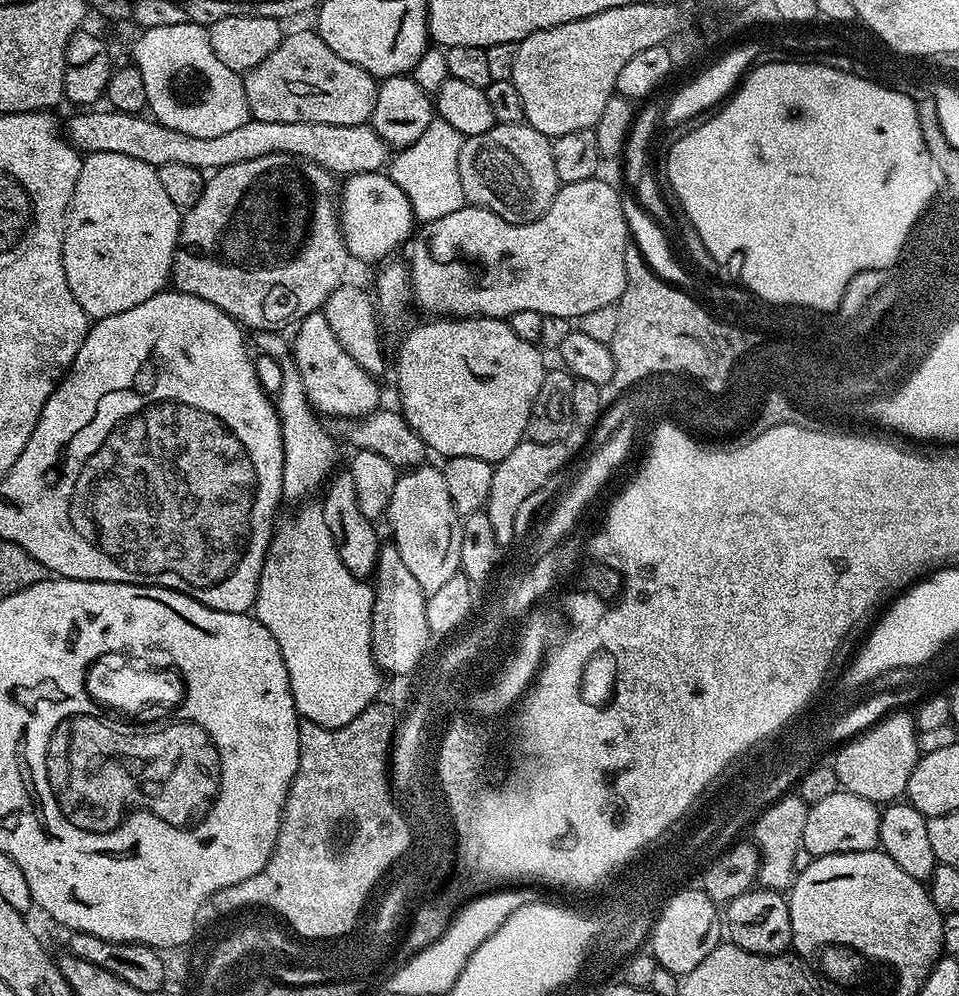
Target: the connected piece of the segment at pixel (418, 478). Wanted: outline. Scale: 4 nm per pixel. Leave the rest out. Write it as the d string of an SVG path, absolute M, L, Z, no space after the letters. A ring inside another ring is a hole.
M425 462L398 476L386 513L386 521L392 527L391 543L396 545L402 562L406 562L406 570L413 572L426 594L441 589L460 572L464 529L460 511L450 502L443 471L431 468L430 464Z

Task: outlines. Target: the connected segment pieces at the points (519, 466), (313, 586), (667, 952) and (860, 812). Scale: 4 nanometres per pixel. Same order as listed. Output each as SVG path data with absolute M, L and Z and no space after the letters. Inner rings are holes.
M525 438L518 446L514 446L514 450L510 450L510 454L506 454L506 458L495 461L486 511L490 526L494 526L494 538L501 546L508 546L508 543L517 539L514 532L515 508L526 500L523 496L528 497L528 492L543 483L549 472L559 473L563 469L563 464L568 460L568 446L564 442L534 442Z
M323 511L300 512L296 520L288 520L273 531L256 587L254 615L270 634L274 634L274 642L278 642L278 650L282 650L294 706L307 723L341 728L354 722L354 718L379 697L376 695L380 692L382 673L372 653L375 597L371 583L359 580L353 572L346 570L346 562L342 562L340 548L330 534L330 526L326 526Z
M703 888L695 893L684 893L684 896L677 897L667 909L656 917L650 935L650 954L655 958L659 967L672 971L676 977L682 977L710 950L722 940L722 916L718 911L717 904L704 893Z
M838 790L830 794L830 798L822 798L822 802L809 807L806 826L802 830L803 851L812 858L871 852L880 843L880 814L881 809L873 801L853 792Z

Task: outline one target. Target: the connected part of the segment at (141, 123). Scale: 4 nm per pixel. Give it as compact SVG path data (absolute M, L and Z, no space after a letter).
M80 110L77 111L80 112L77 116L69 118L66 139L73 148L84 154L89 152L127 154L129 158L138 158L138 162L146 162L155 168L166 166L166 162L182 162L185 166L194 166L201 170L215 170L234 166L234 162L262 158L266 154L290 154L314 162L337 177L347 178L367 172L381 171L390 160L388 143L373 130L371 123L359 124L358 126L330 126L326 122L262 122L249 118L242 126L230 130L230 134L218 134L218 138L190 138L190 134L170 130L170 126L162 126L155 118L149 118L144 114L131 116L125 112L111 110L92 111L96 110Z

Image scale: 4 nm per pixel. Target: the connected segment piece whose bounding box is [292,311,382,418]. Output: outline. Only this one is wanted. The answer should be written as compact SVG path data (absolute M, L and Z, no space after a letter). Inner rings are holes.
M323 311L312 312L304 317L303 320L299 321L296 330L296 341L292 344L292 356L296 359L294 367L300 373L302 386L306 386L308 400L312 403L317 413L323 414L325 417L328 415L359 418L369 416L370 413L377 411L381 407L380 388L376 385L379 384L377 377L372 376L362 366L354 362L354 359L350 358L346 350L338 344L338 340L334 338L334 333L330 330L330 325L324 317Z

